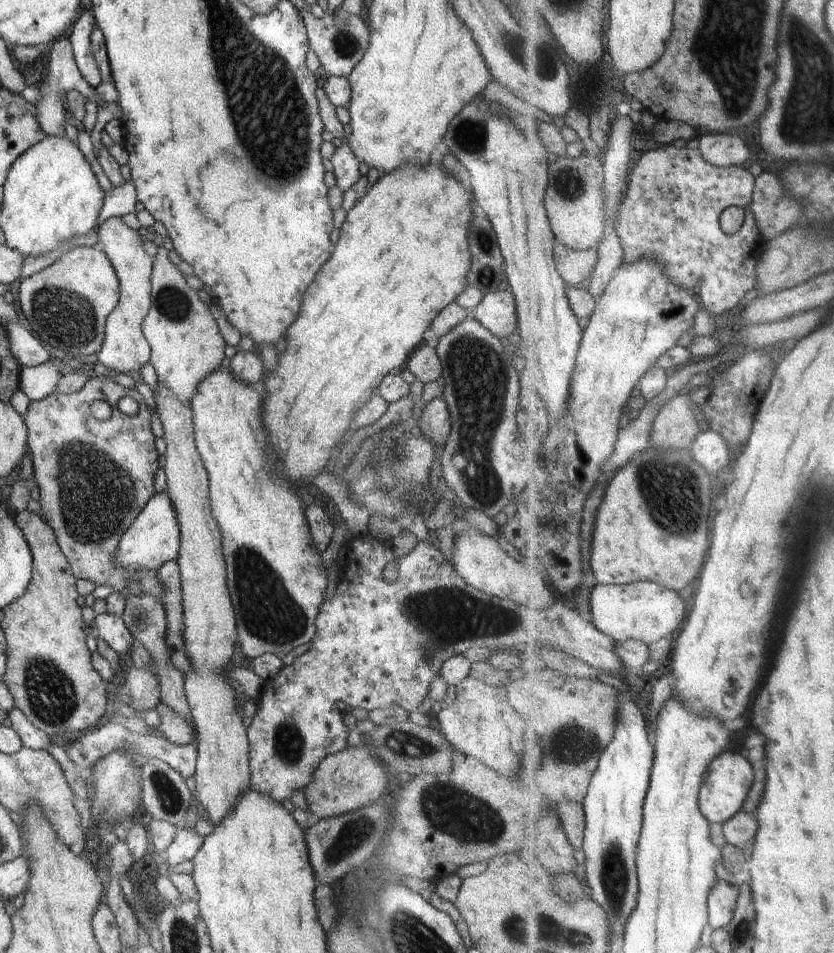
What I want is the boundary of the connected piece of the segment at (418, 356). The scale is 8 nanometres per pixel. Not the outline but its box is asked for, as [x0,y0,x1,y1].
[402,344,441,385]

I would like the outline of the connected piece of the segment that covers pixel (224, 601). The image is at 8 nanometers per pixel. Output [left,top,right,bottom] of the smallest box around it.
[154,383,251,826]

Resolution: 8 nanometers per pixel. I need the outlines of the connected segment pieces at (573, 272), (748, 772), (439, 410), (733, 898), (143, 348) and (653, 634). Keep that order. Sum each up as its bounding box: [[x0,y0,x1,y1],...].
[[555,243,599,287],[700,751,756,825],[419,398,451,446],[709,879,741,928],[96,217,153,374],[592,581,687,644]]

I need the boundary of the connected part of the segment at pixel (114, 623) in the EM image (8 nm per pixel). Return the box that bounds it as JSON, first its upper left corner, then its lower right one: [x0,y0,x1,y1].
[92,613,134,656]

